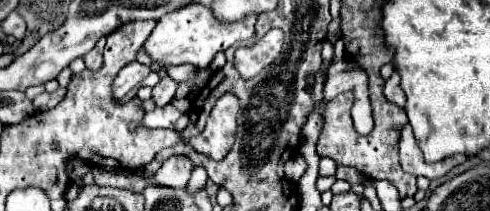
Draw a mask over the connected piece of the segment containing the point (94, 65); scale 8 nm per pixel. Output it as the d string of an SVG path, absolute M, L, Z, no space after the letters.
M102 38L102 42L98 42L94 46L94 50L90 50L90 54L84 56L84 62L86 62L88 70L100 70L102 68L102 50L104 50L104 44L106 44L106 40Z

